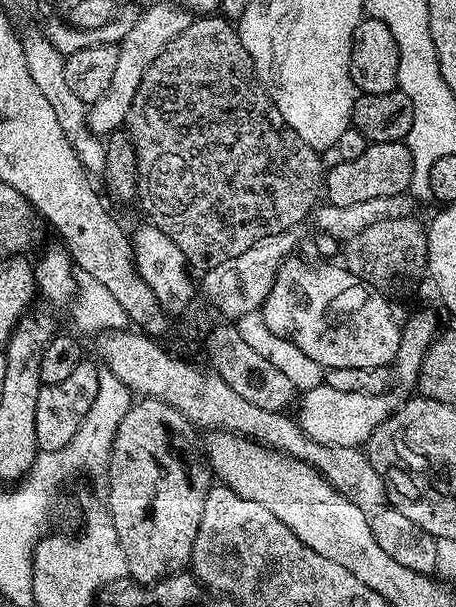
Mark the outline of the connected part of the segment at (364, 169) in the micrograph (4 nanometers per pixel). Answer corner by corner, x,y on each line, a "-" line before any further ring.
388,141
387,143
372,142
363,151
350,161
337,161
333,166
328,166
323,177
323,197
326,202
335,207
355,207
355,203
367,203
367,199
387,199
388,197
401,197
408,194
411,183
412,161
411,152
404,141

